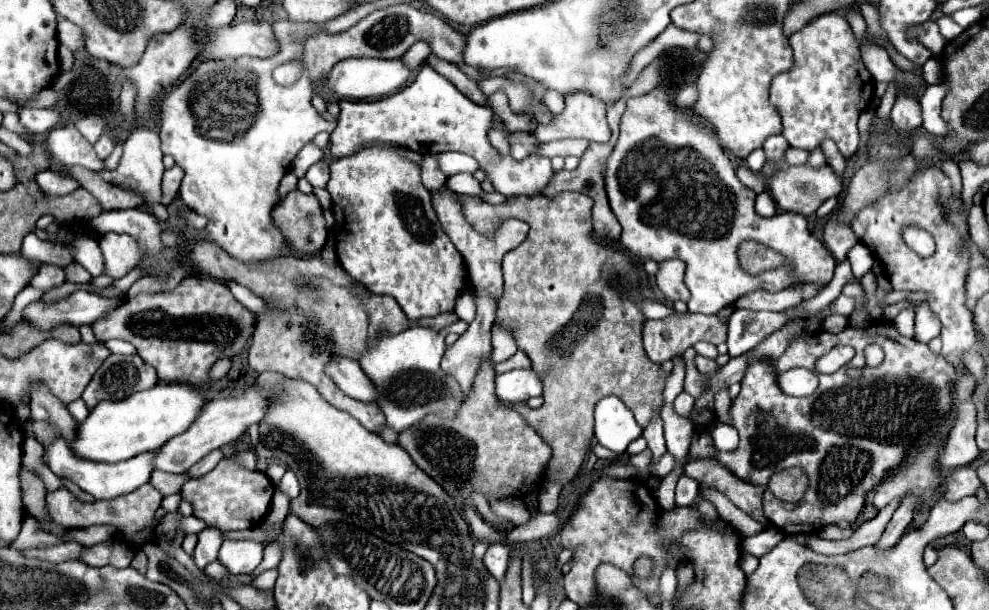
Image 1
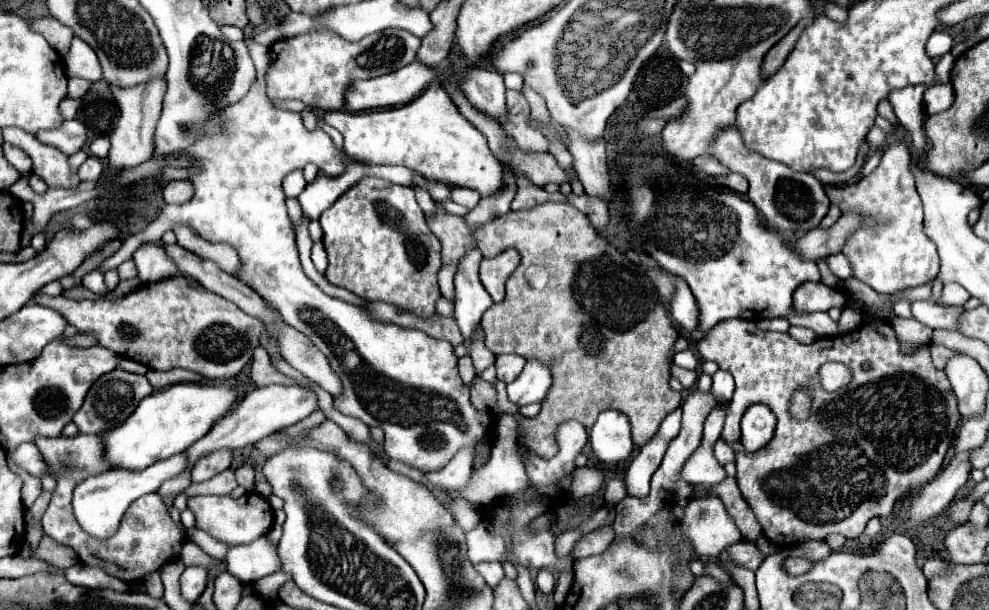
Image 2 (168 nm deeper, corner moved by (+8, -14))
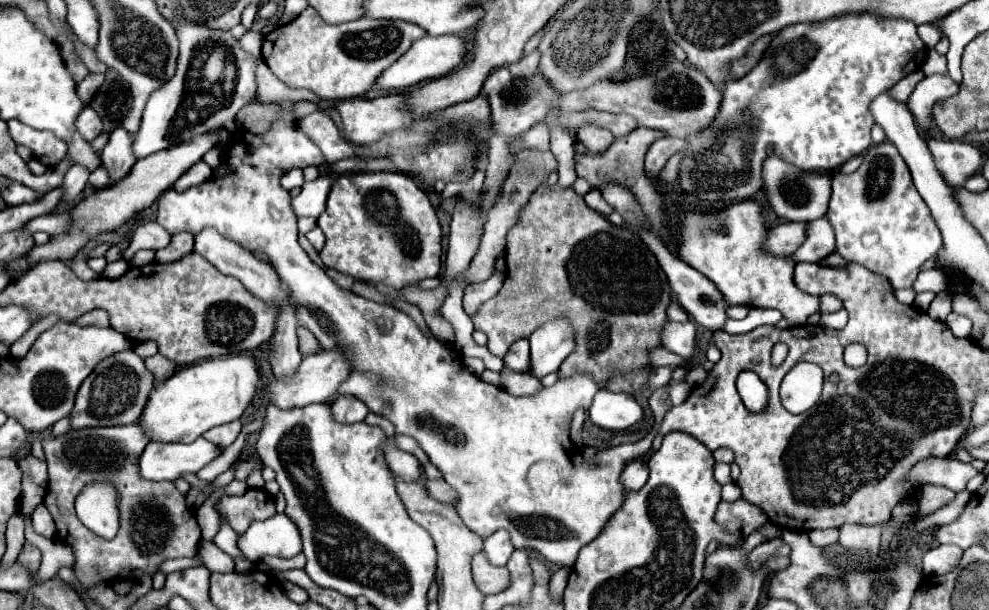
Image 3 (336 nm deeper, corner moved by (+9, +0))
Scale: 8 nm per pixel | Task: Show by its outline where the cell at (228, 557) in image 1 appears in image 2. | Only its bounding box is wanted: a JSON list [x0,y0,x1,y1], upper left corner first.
[226,536,282,584]

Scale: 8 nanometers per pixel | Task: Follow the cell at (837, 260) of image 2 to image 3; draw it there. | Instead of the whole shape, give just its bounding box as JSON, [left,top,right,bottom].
[793,216,835,262]

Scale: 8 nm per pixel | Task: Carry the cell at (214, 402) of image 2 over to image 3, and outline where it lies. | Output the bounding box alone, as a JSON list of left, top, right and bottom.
[139,354,259,442]

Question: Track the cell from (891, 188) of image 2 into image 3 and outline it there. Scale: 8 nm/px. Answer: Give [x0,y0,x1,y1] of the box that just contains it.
[827,142,941,290]

